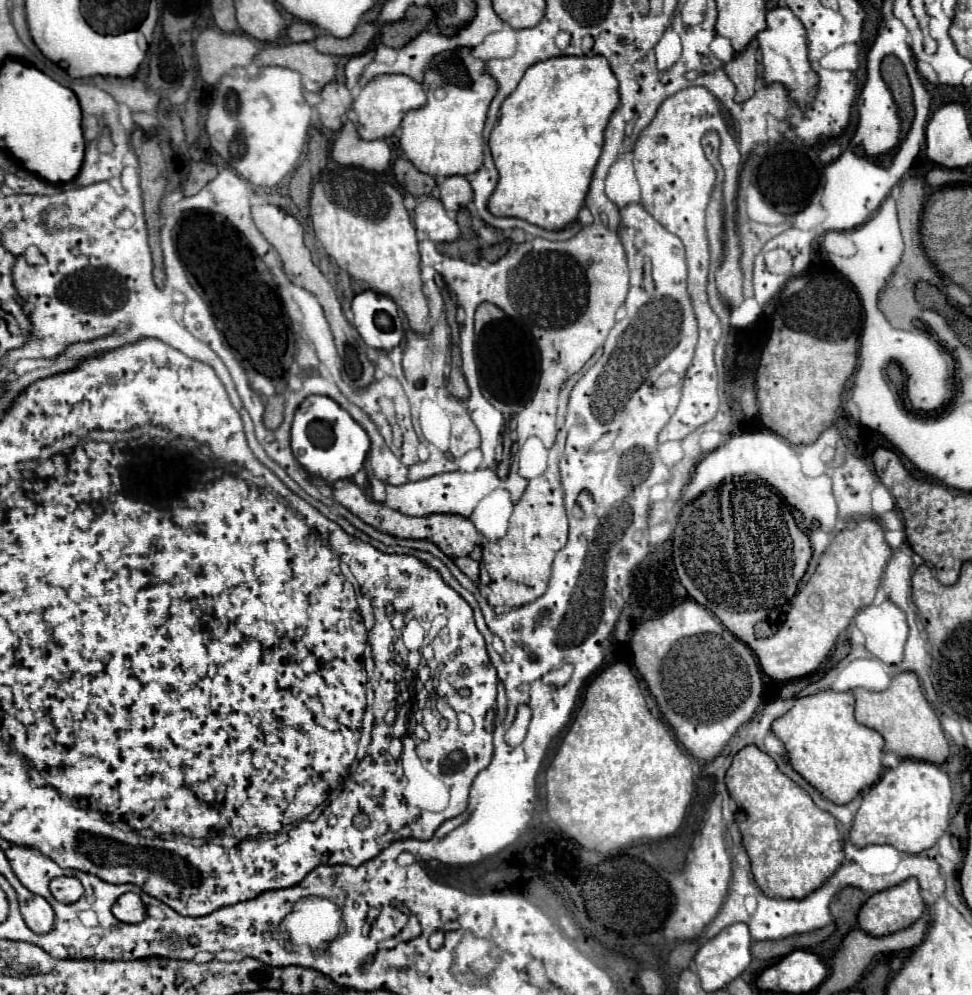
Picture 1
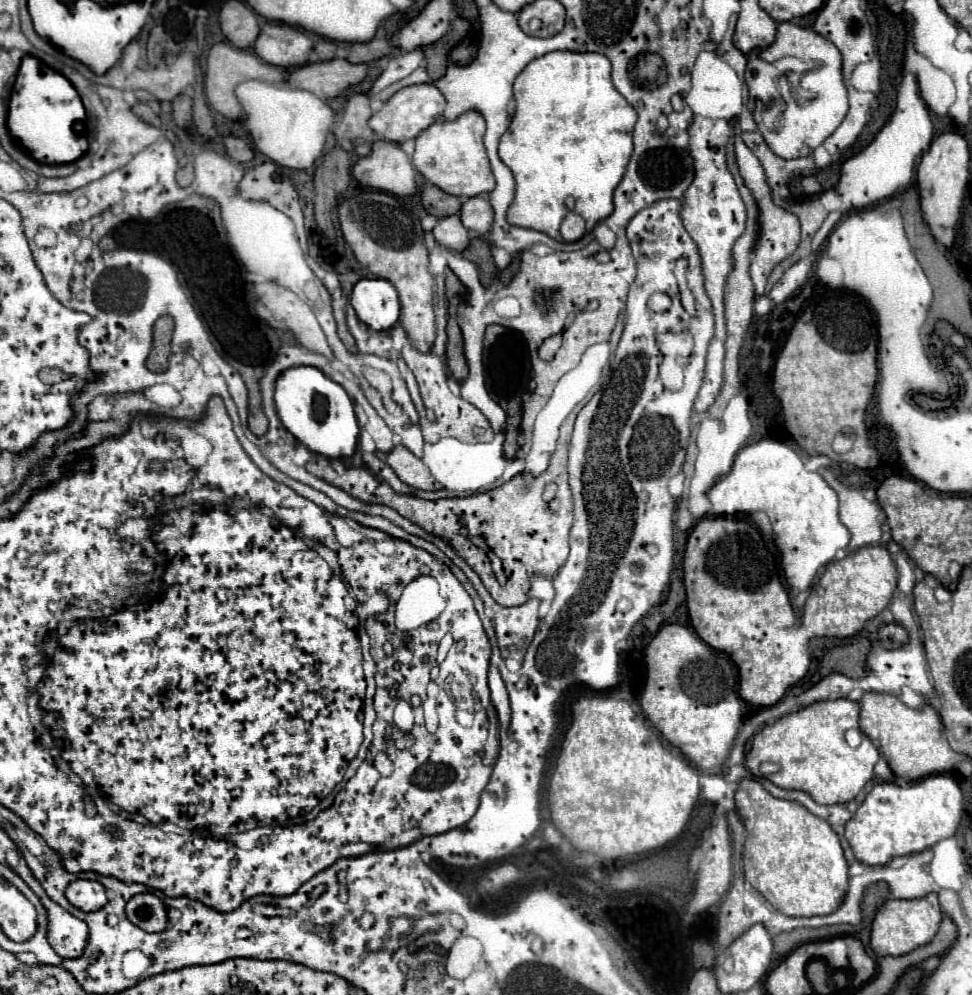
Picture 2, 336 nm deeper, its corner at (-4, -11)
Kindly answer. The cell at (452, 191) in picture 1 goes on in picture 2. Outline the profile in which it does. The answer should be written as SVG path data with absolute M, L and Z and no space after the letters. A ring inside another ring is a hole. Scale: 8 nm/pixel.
M473 196L461 204L459 218L463 220L463 226L467 230L487 234L493 224L493 208L485 196Z

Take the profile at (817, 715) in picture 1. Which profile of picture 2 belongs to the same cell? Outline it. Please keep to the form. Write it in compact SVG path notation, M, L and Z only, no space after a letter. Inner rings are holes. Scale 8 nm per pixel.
M847 698L815 702L755 732L751 752L747 754L747 766L755 776L761 776L761 764L775 762L781 766L781 772L765 776L773 784L803 790L817 804L847 804L849 800L857 798L863 786L873 778L873 768L879 760L879 752L869 738L863 738L859 748L851 748L845 742L845 732L849 728L859 728L857 720L857 702Z

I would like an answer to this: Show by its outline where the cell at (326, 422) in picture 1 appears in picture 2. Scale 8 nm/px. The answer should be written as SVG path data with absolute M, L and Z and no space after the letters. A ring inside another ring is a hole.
M311 366L285 370L277 378L275 404L283 426L297 438L299 444L303 444L313 454L325 456L329 460L351 458L355 454L359 442L359 426L353 402L347 392L339 384L331 382L321 370Z

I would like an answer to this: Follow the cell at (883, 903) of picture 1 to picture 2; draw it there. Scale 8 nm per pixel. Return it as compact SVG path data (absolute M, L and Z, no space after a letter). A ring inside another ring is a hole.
M927 894L917 900L887 900L875 914L871 926L871 950L875 956L901 956L933 940L941 922L937 894Z

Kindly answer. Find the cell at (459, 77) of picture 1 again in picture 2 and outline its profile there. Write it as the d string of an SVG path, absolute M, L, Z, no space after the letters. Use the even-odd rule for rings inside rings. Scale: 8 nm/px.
M467 110L451 122L435 122L417 136L413 166L443 192L453 196L479 196L495 188L495 178L489 168L487 152L483 146L485 120L479 112Z

